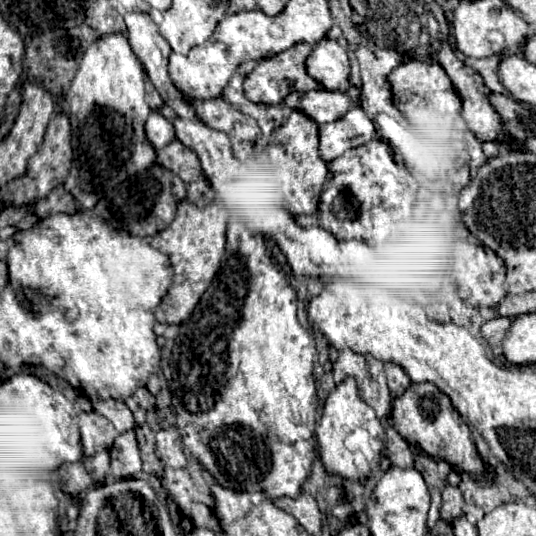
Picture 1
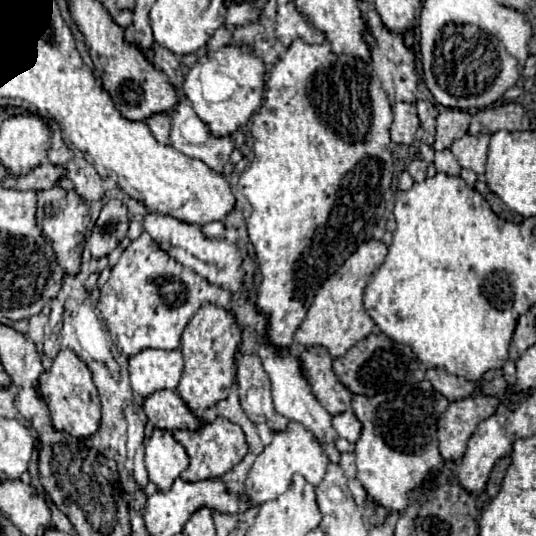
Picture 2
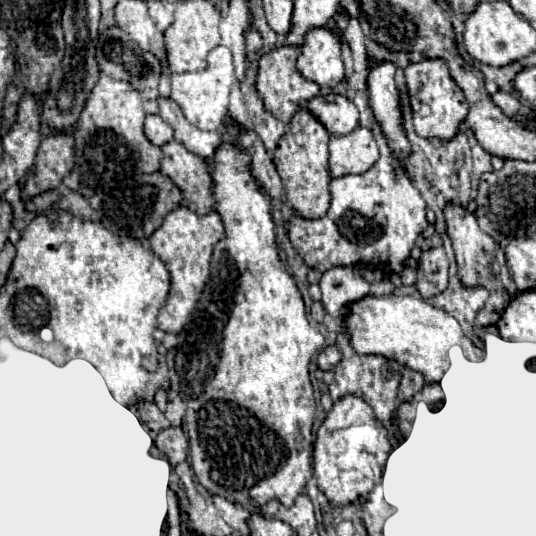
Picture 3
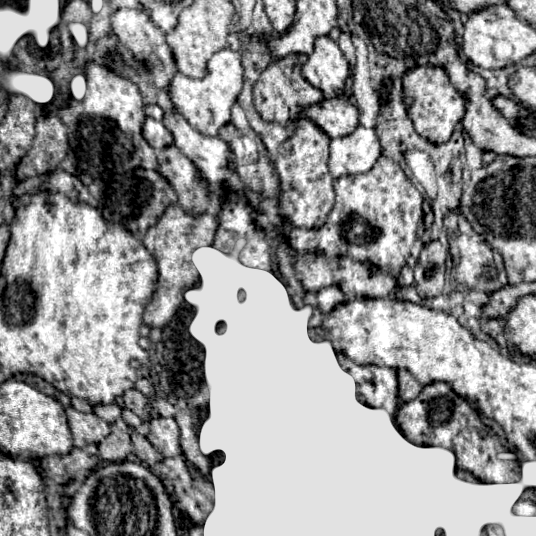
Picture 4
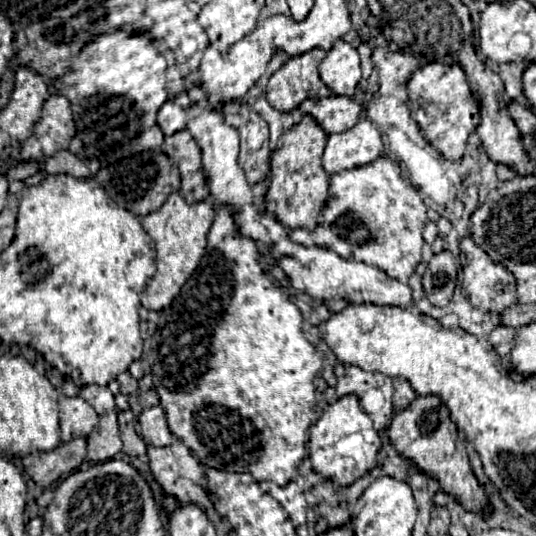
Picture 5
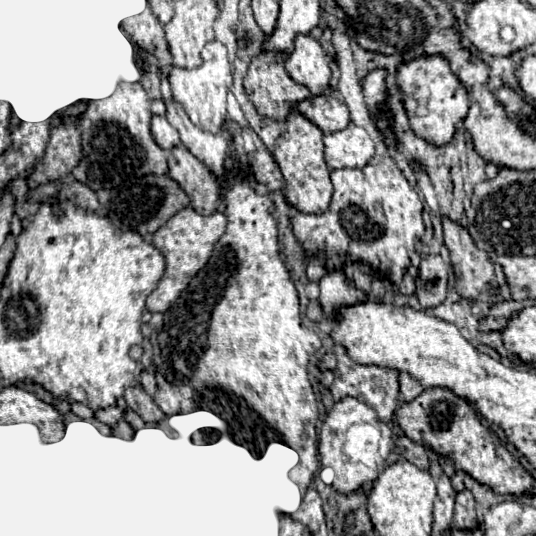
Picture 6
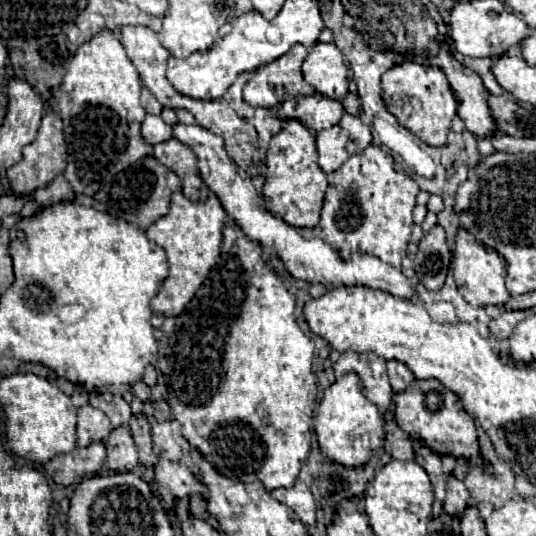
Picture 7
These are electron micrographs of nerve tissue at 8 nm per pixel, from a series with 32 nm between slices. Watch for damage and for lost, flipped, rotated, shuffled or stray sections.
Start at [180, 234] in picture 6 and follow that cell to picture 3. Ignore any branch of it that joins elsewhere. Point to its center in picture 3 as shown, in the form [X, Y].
[186, 242]

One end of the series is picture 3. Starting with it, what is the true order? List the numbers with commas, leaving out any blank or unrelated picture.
3, 6, 4, 2, 5, 1, 7

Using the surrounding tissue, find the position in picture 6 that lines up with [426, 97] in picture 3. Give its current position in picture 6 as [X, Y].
[425, 96]

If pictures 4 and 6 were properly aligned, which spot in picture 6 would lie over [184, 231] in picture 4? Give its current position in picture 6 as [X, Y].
[195, 227]

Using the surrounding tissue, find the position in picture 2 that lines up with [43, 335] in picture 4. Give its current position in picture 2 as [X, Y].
[480, 254]

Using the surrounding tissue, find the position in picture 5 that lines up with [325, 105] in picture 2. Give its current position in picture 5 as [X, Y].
[245, 429]

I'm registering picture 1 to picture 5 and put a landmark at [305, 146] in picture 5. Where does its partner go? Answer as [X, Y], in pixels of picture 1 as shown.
[301, 137]

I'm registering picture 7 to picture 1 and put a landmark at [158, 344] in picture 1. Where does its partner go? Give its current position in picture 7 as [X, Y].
[156, 339]

